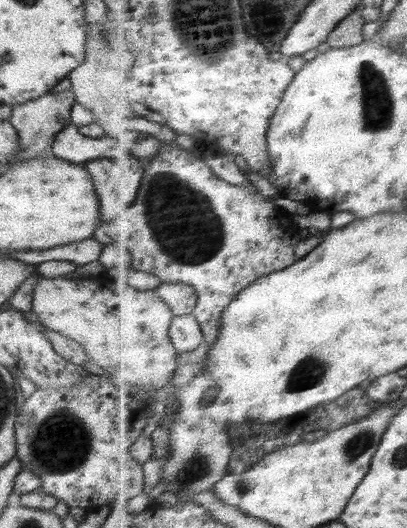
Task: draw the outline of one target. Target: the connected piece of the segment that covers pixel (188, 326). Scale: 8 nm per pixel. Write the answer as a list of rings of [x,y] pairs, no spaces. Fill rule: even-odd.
[[[193,314],[177,316],[172,324],[171,336],[178,353],[197,350],[206,343],[202,324]]]

